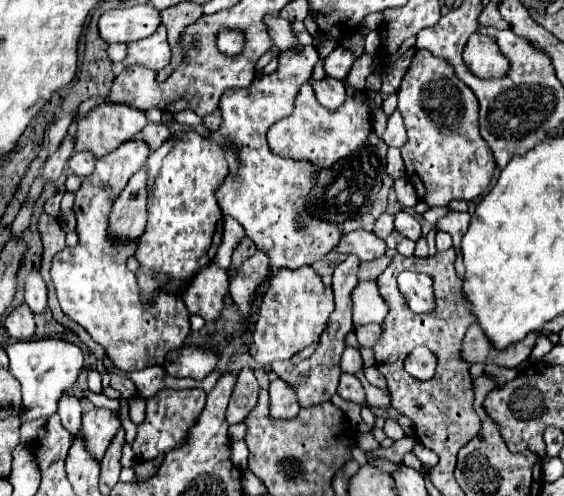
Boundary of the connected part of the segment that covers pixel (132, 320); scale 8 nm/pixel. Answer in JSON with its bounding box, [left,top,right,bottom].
[50,138,190,372]

